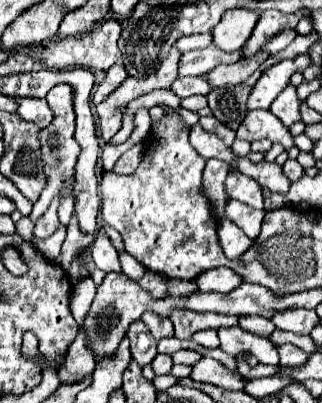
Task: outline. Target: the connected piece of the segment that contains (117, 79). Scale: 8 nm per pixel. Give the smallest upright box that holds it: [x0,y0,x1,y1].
[93,63,127,103]

